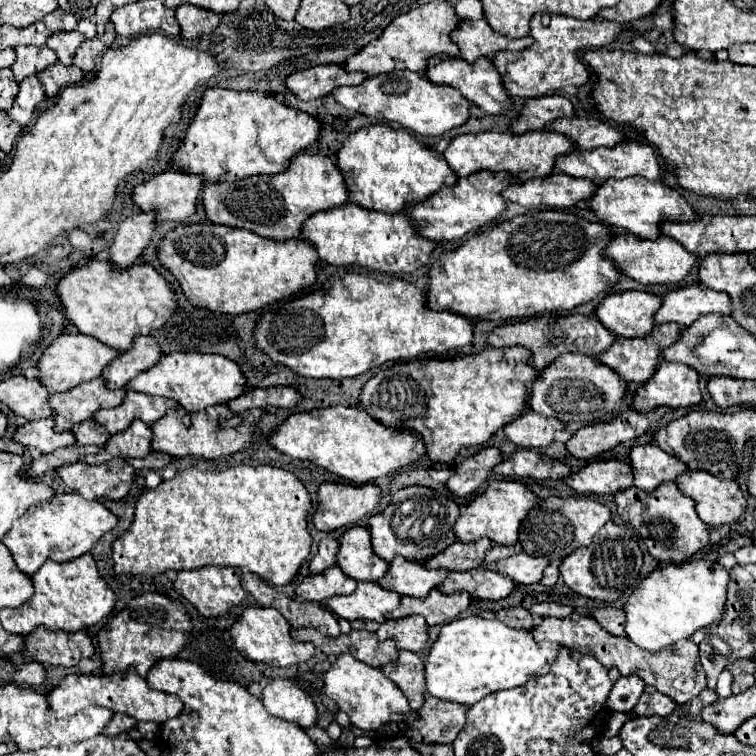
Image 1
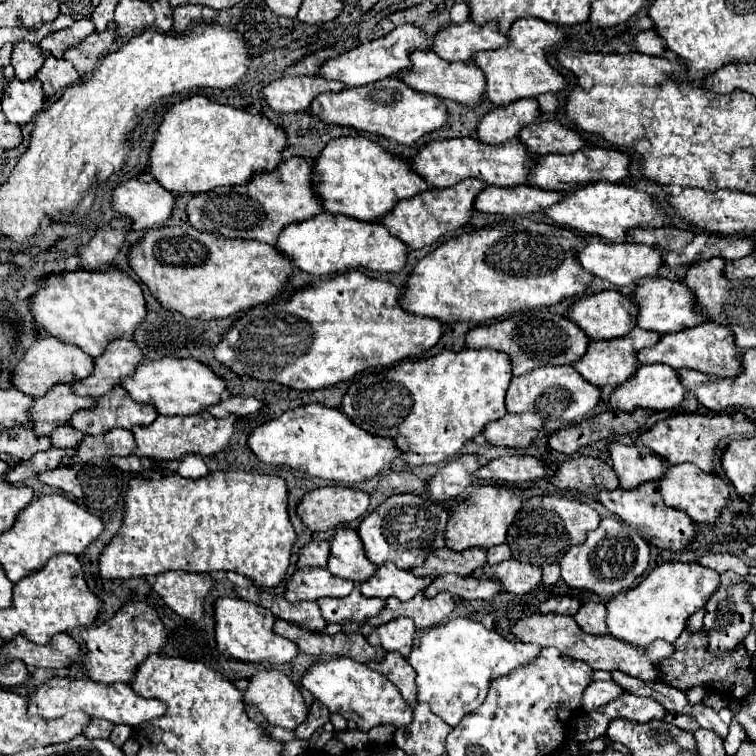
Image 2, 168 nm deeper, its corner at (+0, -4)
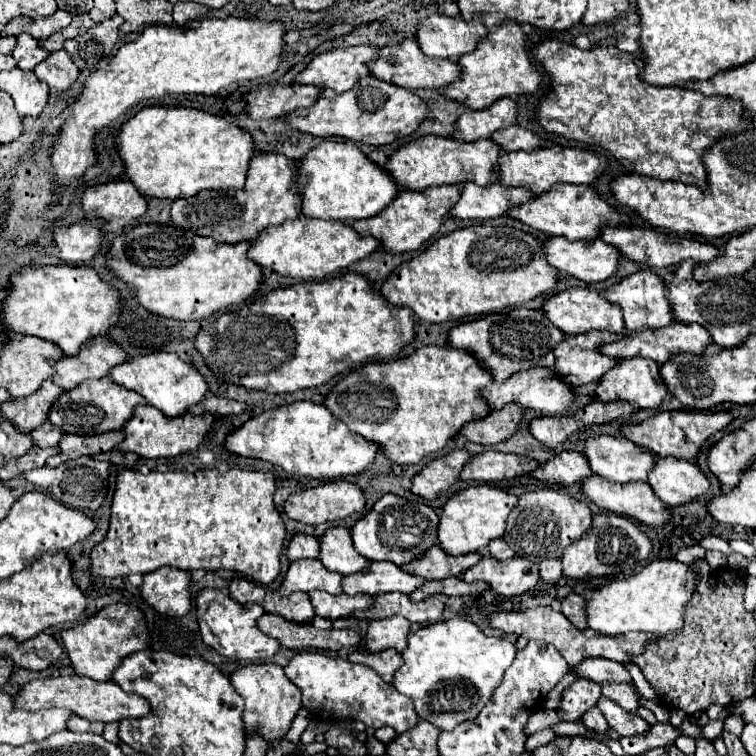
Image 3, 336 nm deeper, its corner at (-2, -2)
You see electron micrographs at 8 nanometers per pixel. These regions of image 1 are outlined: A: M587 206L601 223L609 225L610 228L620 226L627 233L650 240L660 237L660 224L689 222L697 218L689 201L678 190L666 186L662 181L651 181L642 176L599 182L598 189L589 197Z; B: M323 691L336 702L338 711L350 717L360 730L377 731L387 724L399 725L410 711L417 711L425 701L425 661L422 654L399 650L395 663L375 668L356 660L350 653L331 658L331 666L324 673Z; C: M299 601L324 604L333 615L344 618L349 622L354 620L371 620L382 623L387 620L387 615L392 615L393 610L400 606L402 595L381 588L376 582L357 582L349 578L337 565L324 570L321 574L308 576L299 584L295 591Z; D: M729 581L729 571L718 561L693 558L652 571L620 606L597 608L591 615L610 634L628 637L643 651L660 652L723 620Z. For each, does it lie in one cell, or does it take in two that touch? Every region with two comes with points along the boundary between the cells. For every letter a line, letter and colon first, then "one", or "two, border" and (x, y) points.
A: one
B: two, border (381, 668), (381, 671), (403, 693), (411, 710)
C: two, border (358, 582), (353, 592), (345, 595), (333, 595), (325, 605)
D: two, border (621, 605), (624, 613), (624, 630), (627, 636)

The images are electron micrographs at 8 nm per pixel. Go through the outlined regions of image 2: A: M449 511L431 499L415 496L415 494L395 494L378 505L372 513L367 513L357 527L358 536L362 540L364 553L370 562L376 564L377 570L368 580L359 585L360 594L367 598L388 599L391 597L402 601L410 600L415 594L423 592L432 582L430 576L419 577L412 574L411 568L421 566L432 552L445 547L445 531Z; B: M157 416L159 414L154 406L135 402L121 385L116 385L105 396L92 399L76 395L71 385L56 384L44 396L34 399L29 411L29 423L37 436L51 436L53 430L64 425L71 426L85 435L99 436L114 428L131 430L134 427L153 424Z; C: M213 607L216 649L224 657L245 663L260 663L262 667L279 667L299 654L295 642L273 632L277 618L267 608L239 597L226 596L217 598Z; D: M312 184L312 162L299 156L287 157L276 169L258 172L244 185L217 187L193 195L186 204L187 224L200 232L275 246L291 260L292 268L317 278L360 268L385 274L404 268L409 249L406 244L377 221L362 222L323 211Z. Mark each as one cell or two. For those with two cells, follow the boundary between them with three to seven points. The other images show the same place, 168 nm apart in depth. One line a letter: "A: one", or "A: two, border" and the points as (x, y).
A: two, border (377, 567), (381, 563), (392, 562), (397, 567), (410, 571)
B: two, border (96, 399), (94, 407), (77, 410), (66, 421), (67, 424)
C: one
D: two, border (322, 211), (300, 222), (289, 223), (277, 235), (275, 245)

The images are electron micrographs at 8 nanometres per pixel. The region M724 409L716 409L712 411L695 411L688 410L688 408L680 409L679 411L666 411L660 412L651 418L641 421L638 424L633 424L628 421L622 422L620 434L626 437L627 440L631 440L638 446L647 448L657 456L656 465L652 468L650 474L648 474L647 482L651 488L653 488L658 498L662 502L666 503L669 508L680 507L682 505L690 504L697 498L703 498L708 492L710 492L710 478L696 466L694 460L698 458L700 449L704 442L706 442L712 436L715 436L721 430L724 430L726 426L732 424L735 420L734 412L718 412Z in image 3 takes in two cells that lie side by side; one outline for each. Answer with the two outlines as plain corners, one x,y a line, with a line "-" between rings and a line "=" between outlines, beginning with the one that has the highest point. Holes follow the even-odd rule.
688,408
679,411
660,412
651,418
633,424
628,421
622,422
620,434
631,440
638,446
647,448
657,457
674,457
683,460
694,461
700,454
704,442
712,436
715,436
726,426
732,424
735,420
734,412
718,412
724,409
716,409
712,411
695,411
=
657,457
647,482
669,508
690,504
710,492
710,478
694,461

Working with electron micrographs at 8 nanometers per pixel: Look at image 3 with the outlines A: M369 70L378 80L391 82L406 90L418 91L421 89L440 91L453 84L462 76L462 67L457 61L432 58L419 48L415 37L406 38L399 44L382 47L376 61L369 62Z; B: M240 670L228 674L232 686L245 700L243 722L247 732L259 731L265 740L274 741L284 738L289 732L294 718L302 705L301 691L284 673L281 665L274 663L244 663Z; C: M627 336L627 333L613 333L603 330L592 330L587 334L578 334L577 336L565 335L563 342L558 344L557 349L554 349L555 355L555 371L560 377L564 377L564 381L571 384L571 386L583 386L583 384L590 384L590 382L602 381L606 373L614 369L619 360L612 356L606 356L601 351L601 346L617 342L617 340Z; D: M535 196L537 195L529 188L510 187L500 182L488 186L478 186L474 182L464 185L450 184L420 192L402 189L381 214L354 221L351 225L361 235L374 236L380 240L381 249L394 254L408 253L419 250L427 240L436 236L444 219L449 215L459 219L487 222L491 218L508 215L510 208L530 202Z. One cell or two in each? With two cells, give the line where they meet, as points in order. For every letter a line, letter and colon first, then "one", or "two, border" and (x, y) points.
A: one
B: one
C: one
D: two, border (463, 185), (460, 196), (449, 212), (450, 214)

